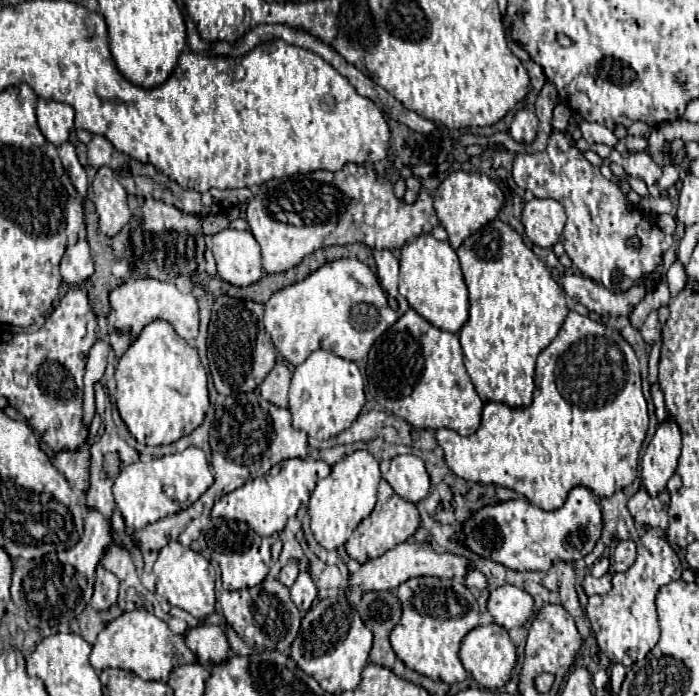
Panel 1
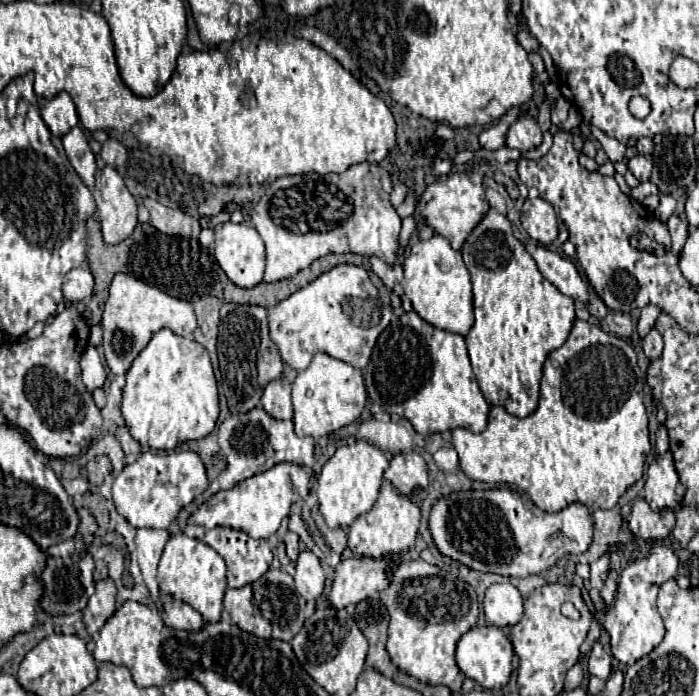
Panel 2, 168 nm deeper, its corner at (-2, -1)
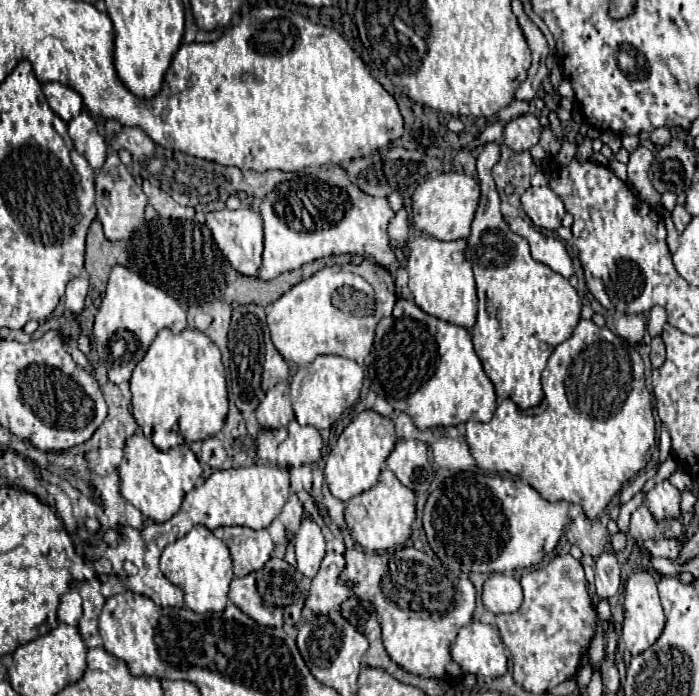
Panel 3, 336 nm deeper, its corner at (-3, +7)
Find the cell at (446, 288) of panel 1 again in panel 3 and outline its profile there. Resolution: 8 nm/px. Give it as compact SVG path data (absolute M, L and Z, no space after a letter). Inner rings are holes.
M420 235L408 245L408 287L410 293L414 295L416 305L442 321L460 325L470 329L476 321L476 309L478 309L478 299L476 299L476 285L472 277L472 263L464 255L466 241L440 241L430 235Z

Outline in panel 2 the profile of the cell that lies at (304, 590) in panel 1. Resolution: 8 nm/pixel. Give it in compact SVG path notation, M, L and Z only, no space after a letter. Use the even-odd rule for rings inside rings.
M303 549L297 557L295 585L297 585L299 595L307 601L315 601L323 595L325 573L319 563L319 557L315 553L311 553L309 549Z

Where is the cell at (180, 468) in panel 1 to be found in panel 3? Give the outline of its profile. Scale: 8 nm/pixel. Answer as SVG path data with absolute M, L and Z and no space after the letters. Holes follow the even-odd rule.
M136 433L126 441L124 459L118 467L118 473L122 497L150 521L164 523L180 509L184 495L200 479L202 467L188 445L180 445L170 451L160 451L142 433Z

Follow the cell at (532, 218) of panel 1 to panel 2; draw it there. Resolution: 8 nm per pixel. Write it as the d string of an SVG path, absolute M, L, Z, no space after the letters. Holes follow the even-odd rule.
M541 197L535 201L525 201L521 209L521 225L531 235L531 239L539 241L541 245L549 245L557 239L557 211Z

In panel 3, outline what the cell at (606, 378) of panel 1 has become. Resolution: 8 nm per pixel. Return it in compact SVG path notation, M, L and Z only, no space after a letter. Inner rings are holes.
M580 319L572 337L554 347L542 373L544 399L536 409L522 411L504 399L488 423L466 423L466 441L476 465L484 471L510 473L532 485L546 501L560 499L582 505L586 517L598 519L620 487L646 467L648 451L656 445L656 423L650 393L644 385L644 365L638 351L608 327Z

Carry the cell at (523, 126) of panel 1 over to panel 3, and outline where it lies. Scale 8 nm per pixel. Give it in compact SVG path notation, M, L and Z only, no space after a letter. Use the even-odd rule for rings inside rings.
M520 115L512 119L504 129L504 143L514 151L528 151L538 143L542 135L542 125L536 115Z

